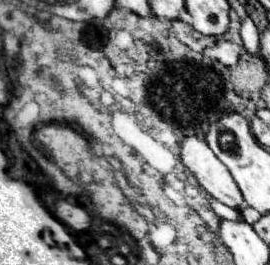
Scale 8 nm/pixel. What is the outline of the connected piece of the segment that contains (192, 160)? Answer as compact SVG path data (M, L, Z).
M191 136L183 140L181 146L181 158L183 164L197 176L199 184L205 188L207 194L211 194L215 200L223 202L231 210L245 210L247 204L241 198L241 192L237 190L237 184L229 170L215 158L211 148L205 140Z

